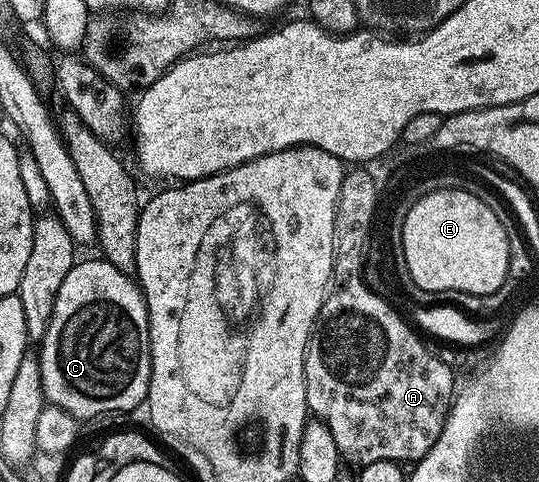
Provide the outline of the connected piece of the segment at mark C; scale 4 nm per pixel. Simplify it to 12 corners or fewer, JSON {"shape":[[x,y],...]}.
{"shape":[[102,257],[65,276],[37,353],[76,420],[140,409],[142,289]]}

